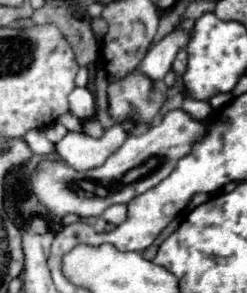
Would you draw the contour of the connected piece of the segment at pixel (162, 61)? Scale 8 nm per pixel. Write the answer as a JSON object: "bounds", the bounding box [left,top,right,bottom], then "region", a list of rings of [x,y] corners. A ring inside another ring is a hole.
{"bounds":[140,30,190,80],"region":[[[180,30],[170,32],[168,36],[164,36],[160,42],[156,42],[148,54],[144,56],[140,70],[144,70],[144,74],[148,74],[152,80],[162,80],[166,76],[168,70],[172,70],[172,62],[176,58],[176,52],[180,50],[180,46],[188,44],[190,34],[184,34]]]}

